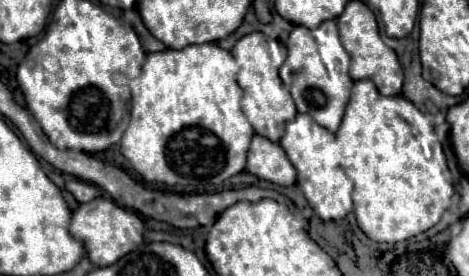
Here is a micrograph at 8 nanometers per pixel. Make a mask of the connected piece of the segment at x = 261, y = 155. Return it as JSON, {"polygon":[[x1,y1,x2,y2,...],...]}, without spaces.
{"polygon":[[254,135,250,143,246,171,276,185,294,185,296,181,296,169,288,161,284,149,262,135]]}

